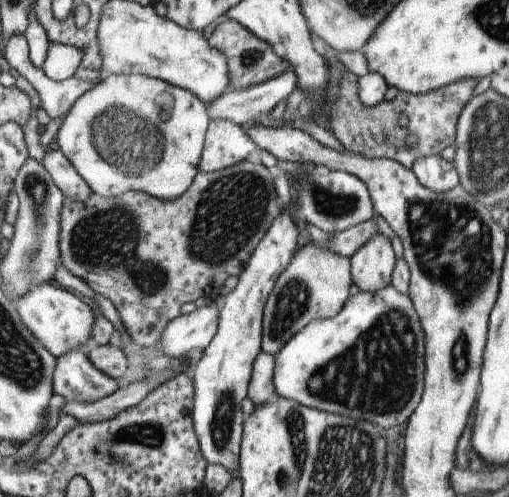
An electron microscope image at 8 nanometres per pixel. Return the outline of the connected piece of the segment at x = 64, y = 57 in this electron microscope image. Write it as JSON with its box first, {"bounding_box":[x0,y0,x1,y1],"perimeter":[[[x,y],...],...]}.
{"bounding_box":[42,42,82,81],"perimeter":[[[49,42],[42,72],[54,81],[64,81],[75,73],[81,63],[82,51],[70,45]]]}

